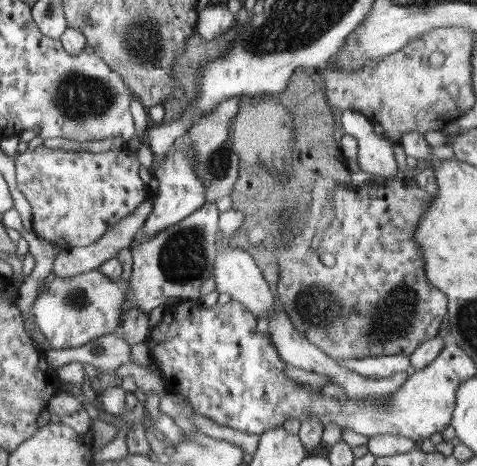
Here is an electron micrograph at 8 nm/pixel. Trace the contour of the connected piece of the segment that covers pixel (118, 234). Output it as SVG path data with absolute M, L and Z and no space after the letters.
M150 193L150 197L152 197L152 199L146 199L134 213L130 213L130 215L124 217L124 219L120 219L110 231L106 231L106 233L104 233L98 241L94 241L92 245L60 251L60 253L56 255L56 259L54 259L54 263L52 263L52 273L54 273L56 277L76 277L76 275L84 275L84 273L90 273L90 271L98 269L102 263L106 263L106 261L110 261L110 259L116 259L118 251L122 251L122 249L126 249L126 247L132 247L134 237L140 233L142 225L146 223L148 213L152 211L152 201L156 199L156 193Z

